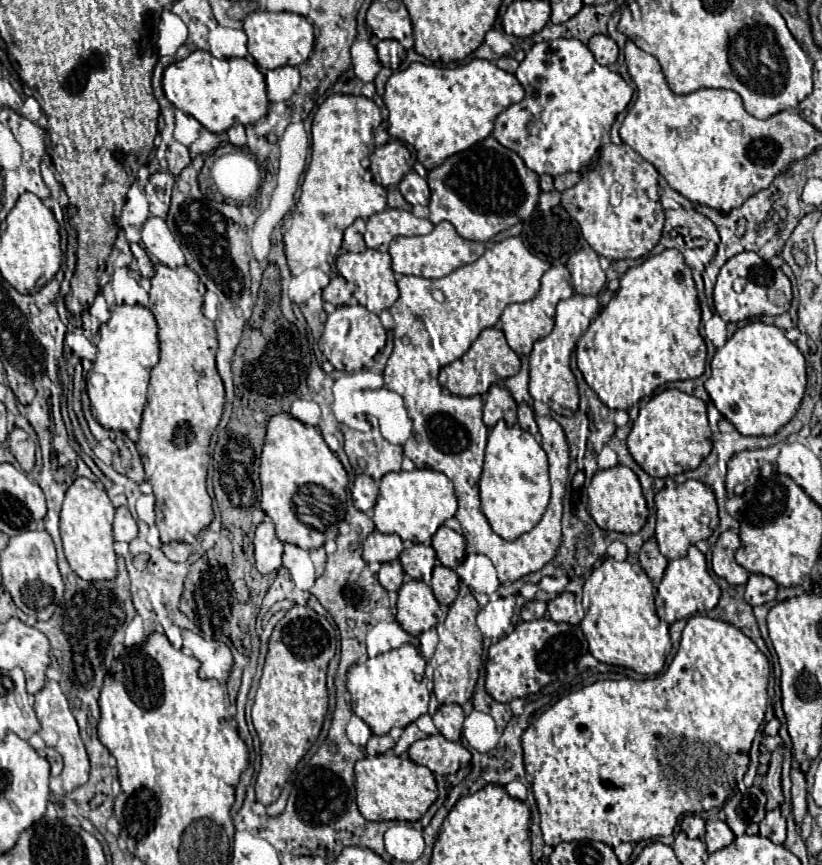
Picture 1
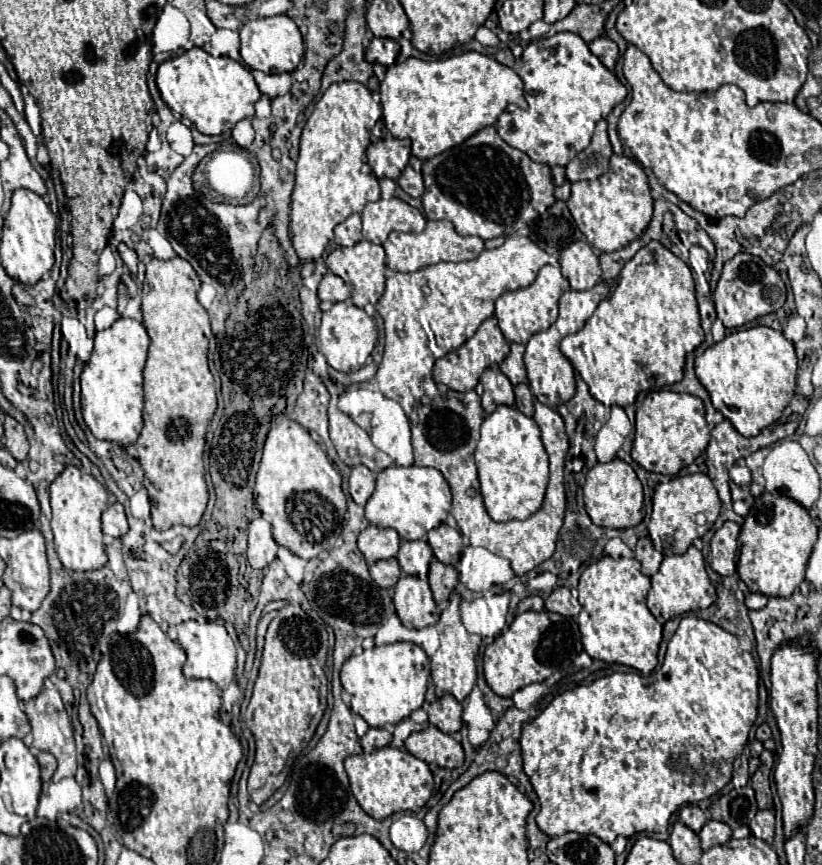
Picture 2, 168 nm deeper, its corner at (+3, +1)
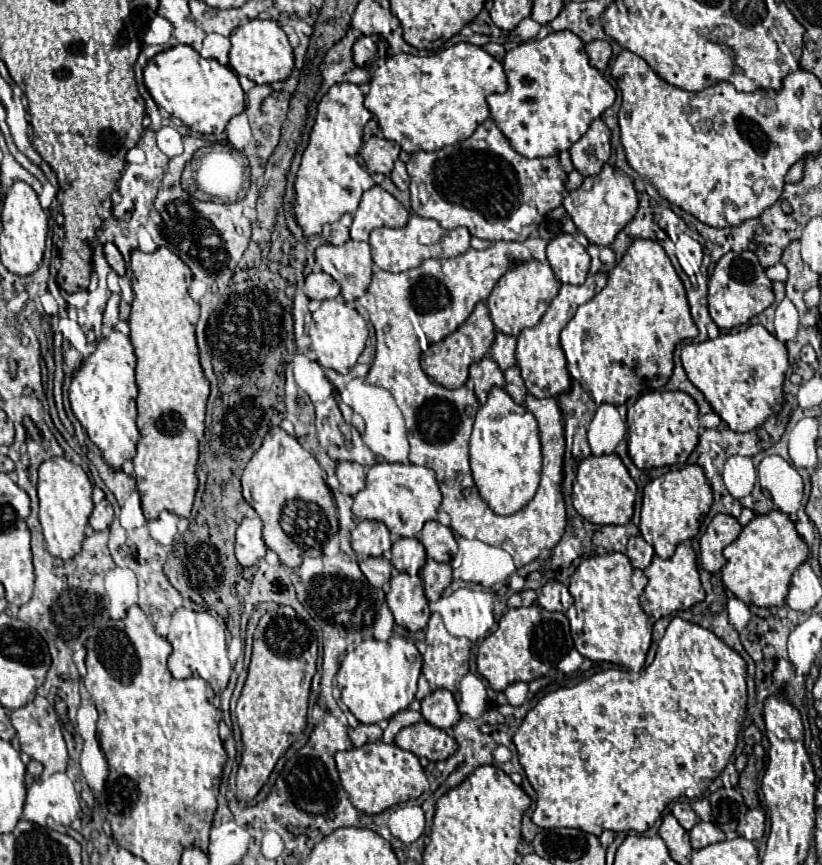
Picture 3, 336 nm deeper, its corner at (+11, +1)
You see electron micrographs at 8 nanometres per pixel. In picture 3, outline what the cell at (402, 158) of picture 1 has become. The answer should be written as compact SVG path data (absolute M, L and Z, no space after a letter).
M383 136L369 138L361 148L361 158L365 162L365 168L373 172L381 172L385 176L391 174L395 160L399 158L401 146L397 142L391 142Z

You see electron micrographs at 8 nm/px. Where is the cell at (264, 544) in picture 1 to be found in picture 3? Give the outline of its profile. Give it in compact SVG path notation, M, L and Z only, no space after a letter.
M245 518L237 528L237 542L235 542L235 556L239 564L251 568L265 556L265 552L267 546L261 536L261 520Z

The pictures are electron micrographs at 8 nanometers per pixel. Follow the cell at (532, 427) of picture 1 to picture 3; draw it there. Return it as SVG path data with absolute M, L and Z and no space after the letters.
M511 366L511 368L505 372L505 392L507 392L517 404L523 404L523 402L525 402L527 390L525 390L525 384L523 384L523 380L521 380L521 374L519 374L517 366Z

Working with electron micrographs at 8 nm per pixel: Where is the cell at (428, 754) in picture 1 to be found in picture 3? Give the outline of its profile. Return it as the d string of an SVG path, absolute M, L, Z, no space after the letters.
M425 720L403 728L395 736L395 744L419 758L427 758L429 762L443 762L457 750L457 742L445 730L433 728Z

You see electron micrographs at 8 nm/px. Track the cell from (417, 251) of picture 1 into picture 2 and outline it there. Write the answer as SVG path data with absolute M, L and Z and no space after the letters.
M427 220L427 226L419 234L403 234L403 232L391 232L389 238L383 242L385 248L385 264L391 270L397 272L415 272L425 266L437 264L437 262L463 262L473 260L483 252L483 240L479 236L461 236L455 232L453 224L449 220Z

